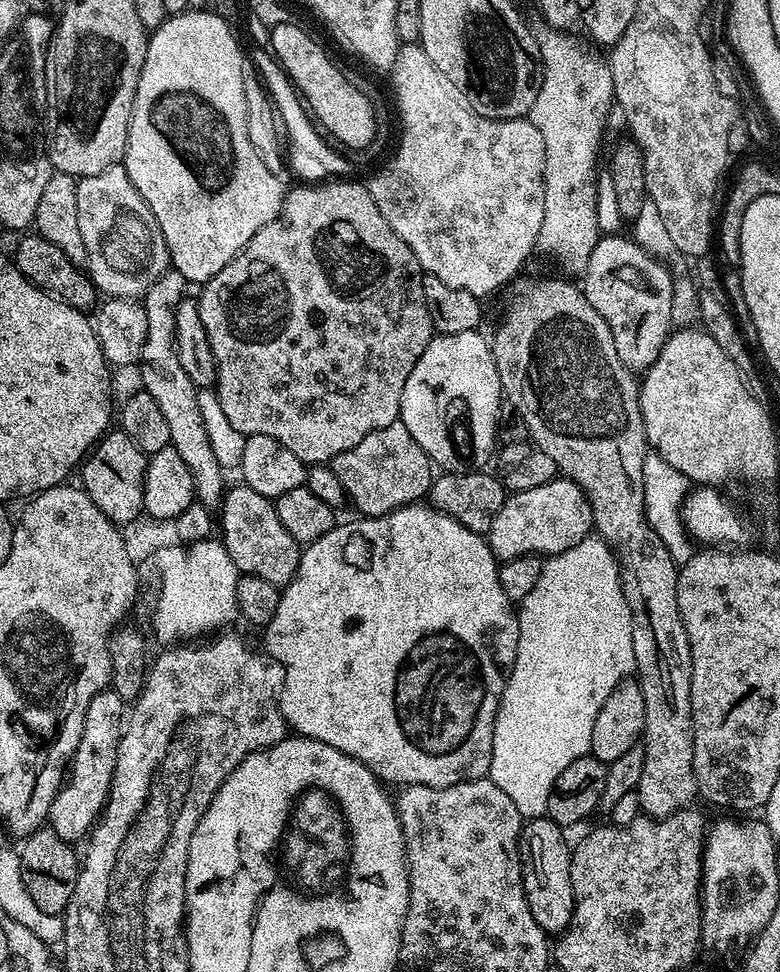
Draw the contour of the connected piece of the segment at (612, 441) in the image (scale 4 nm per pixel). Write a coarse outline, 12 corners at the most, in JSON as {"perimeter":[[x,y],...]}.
{"perimeter":[[540,280],[490,340],[531,443],[620,561],[649,817],[697,799],[678,560],[648,525],[637,377]]}

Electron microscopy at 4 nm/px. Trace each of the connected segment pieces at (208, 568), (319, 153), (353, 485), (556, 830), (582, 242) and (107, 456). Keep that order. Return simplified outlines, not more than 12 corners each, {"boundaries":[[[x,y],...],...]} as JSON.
{"boundaries":[[[221,541],[154,556],[161,645],[239,617],[240,573]],[[271,51],[250,62],[276,107],[286,160],[310,184],[351,175]],[[399,422],[330,463],[364,518],[423,501],[432,459]],[[547,815],[520,829],[524,897],[545,934],[572,921],[572,848]],[[536,32],[530,119],[546,146],[539,251],[583,273],[602,235],[609,61]],[[109,430],[83,461],[84,493],[117,526],[144,512],[148,456]]]}

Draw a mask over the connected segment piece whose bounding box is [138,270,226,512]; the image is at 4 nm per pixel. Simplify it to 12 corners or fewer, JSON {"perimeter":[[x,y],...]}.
{"perimeter":[[169,270],[146,290],[143,391],[170,426],[195,499],[217,511],[214,458],[198,389],[178,362],[174,314],[190,285]]}

